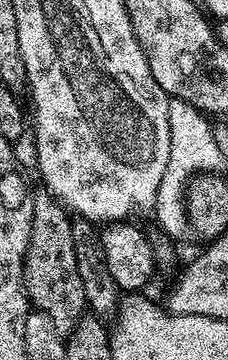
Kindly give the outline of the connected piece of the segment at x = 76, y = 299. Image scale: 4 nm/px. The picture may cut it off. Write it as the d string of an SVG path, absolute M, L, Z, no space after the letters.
M48 192L34 193L31 236L25 253L25 290L29 293L32 309L47 312L62 336L72 333L87 310L76 267L71 226L70 215L60 202L56 202Z

